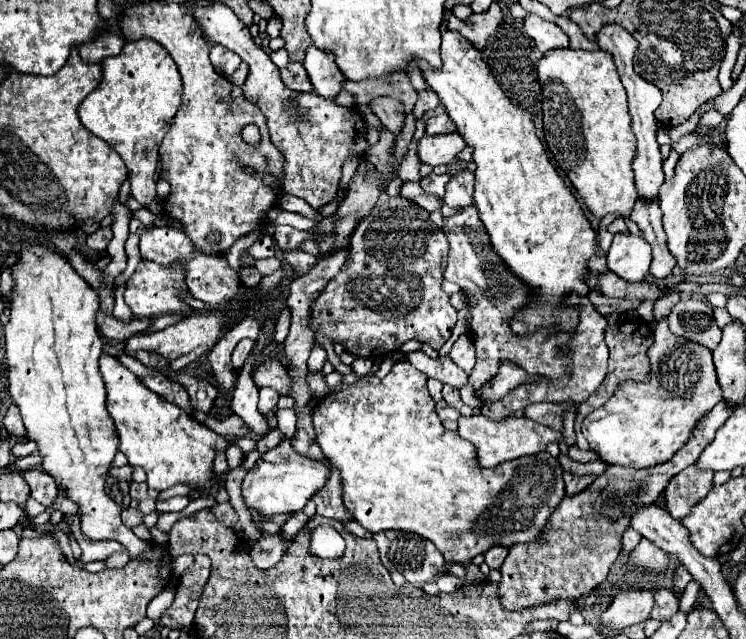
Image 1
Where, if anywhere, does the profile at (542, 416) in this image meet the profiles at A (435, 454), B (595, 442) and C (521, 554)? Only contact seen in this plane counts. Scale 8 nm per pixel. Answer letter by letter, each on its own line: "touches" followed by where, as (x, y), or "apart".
A: apart
B: apart
C: apart

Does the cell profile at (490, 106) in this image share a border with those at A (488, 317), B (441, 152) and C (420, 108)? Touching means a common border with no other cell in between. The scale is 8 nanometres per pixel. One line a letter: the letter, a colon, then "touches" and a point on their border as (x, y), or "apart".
A: touches (513, 274)
B: touches (461, 136)
C: touches (436, 95)

